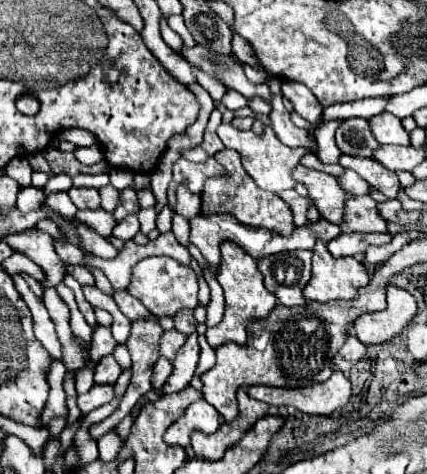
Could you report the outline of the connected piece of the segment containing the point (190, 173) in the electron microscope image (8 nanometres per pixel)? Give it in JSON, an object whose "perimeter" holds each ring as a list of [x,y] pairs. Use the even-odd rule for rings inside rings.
{"perimeter":[[[185,158],[177,160],[173,164],[173,180],[177,184],[183,184],[187,186],[191,192],[199,194],[203,190],[203,184],[207,178],[213,178],[213,176],[221,176],[225,174],[223,166],[217,162],[217,160],[207,160],[207,162],[189,162]]]}

